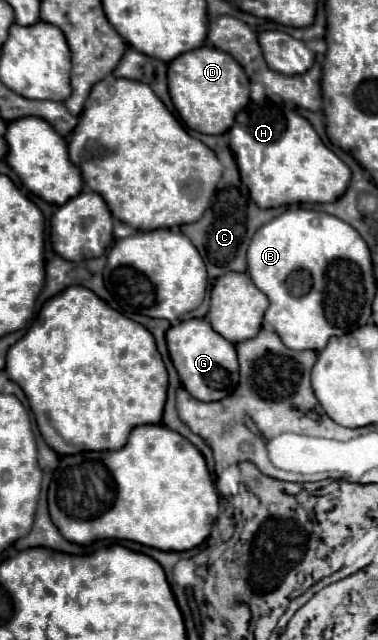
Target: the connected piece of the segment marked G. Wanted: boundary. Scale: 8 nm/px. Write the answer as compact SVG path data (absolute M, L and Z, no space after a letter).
M191 318L171 326L165 334L167 350L171 354L173 366L185 386L185 390L203 402L213 402L229 396L239 382L239 364L235 346L217 334L205 318Z

